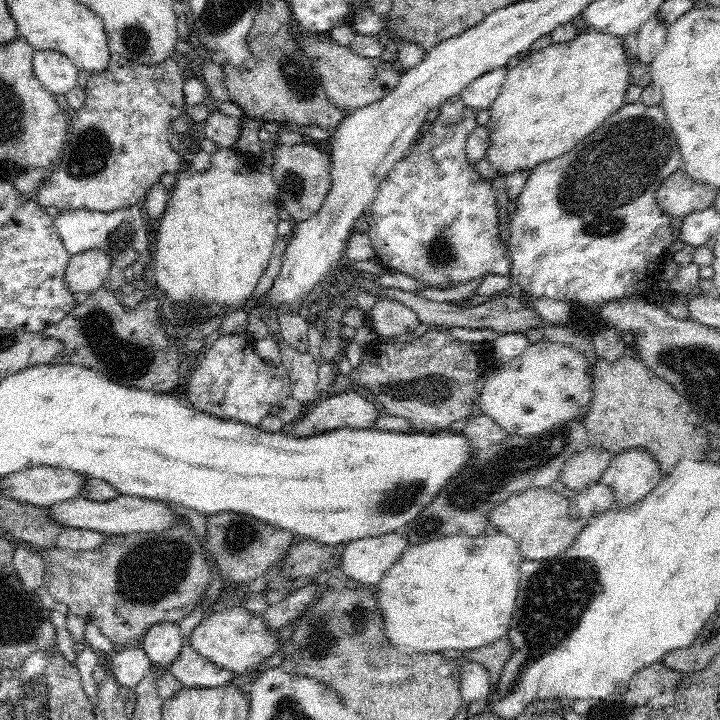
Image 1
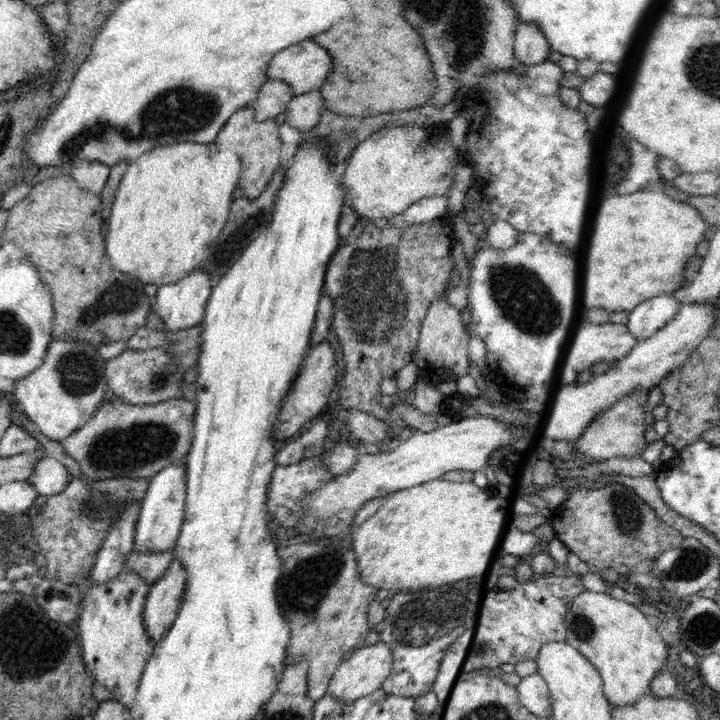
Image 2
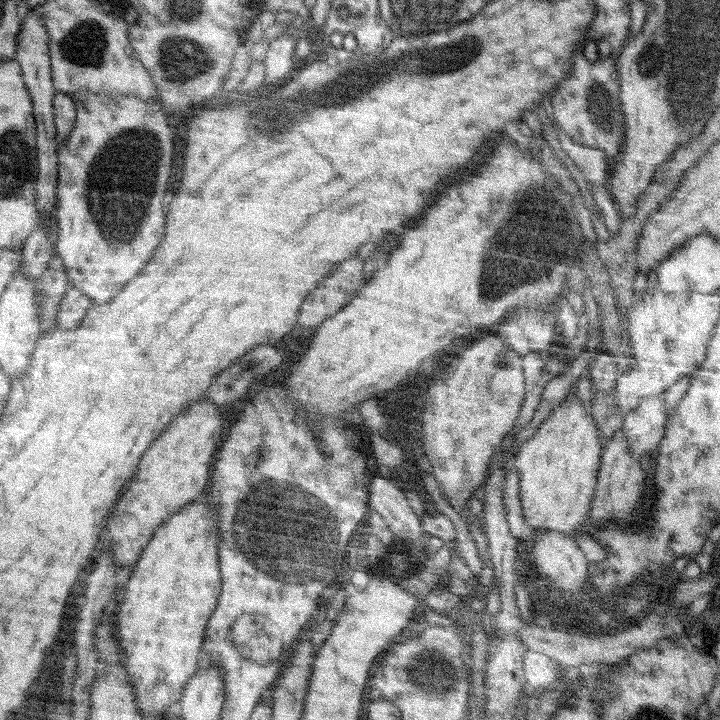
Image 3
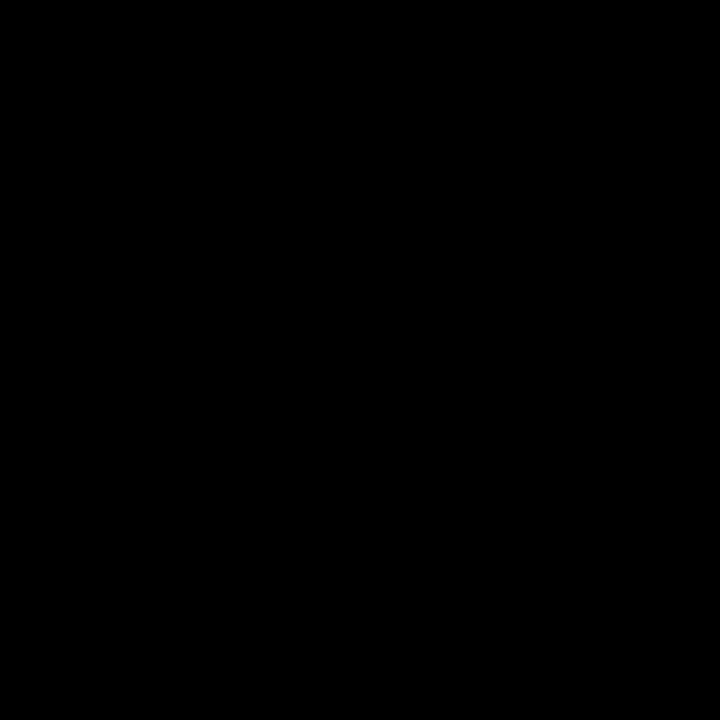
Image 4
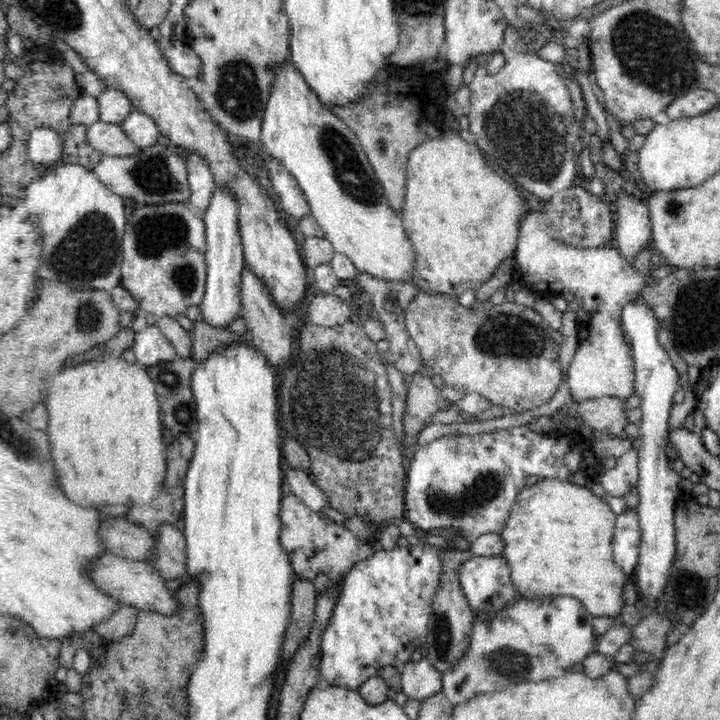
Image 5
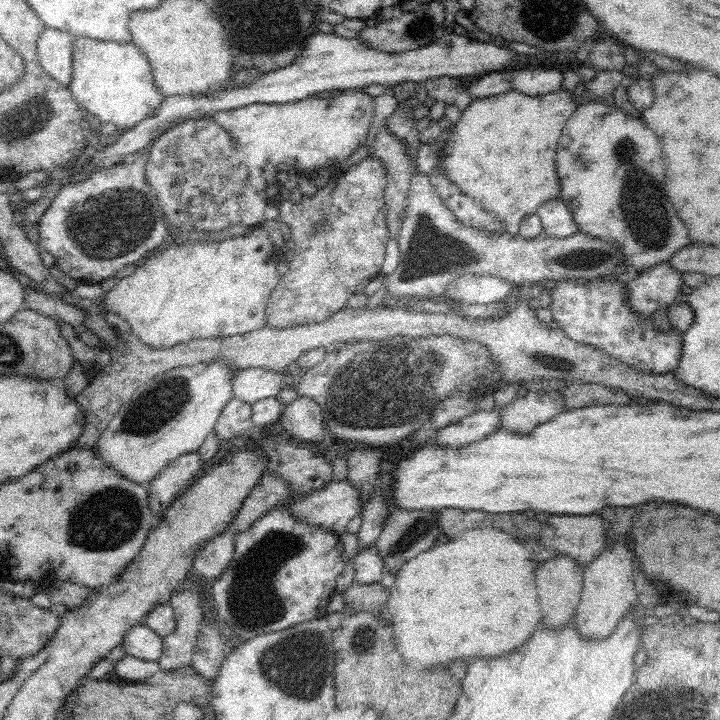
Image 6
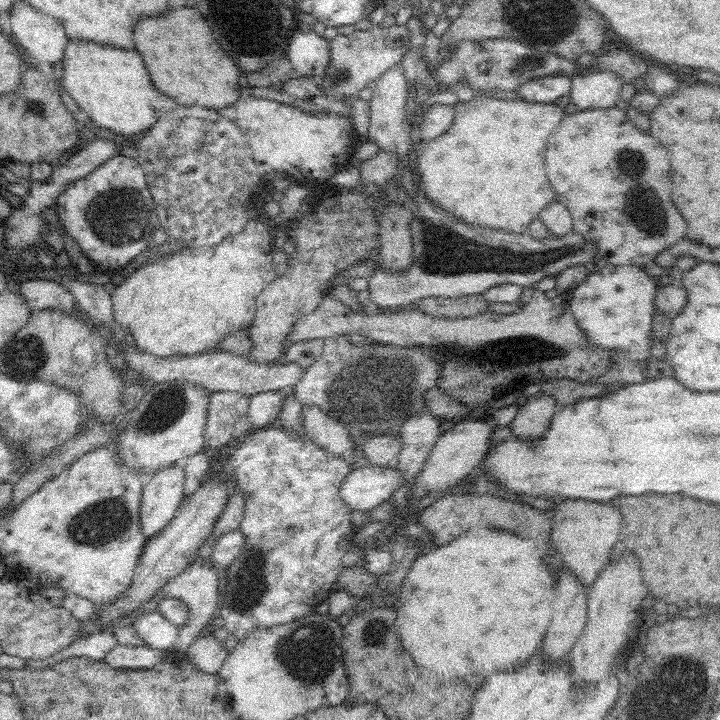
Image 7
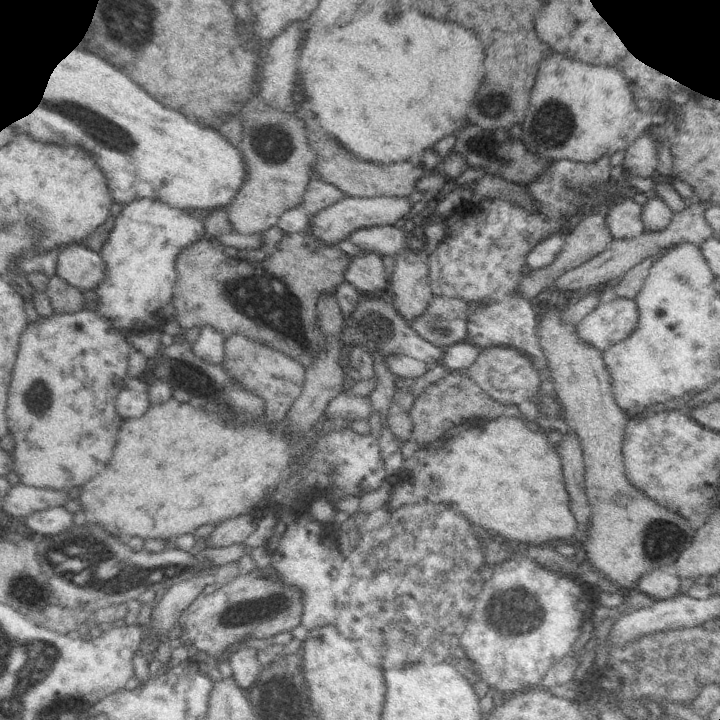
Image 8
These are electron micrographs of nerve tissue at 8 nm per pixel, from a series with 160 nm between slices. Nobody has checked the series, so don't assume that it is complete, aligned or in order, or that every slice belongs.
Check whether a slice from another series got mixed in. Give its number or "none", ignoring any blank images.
3

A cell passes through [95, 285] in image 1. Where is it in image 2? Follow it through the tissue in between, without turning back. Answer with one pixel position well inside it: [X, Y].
[363, 673]

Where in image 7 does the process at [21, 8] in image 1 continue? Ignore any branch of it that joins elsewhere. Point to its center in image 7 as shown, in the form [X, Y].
[111, 86]

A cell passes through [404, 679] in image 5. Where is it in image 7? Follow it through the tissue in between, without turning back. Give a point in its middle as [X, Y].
[614, 306]

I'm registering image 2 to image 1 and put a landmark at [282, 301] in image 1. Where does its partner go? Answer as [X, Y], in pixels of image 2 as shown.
[411, 461]

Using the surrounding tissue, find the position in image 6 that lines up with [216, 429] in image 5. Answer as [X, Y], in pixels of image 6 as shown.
[444, 490]

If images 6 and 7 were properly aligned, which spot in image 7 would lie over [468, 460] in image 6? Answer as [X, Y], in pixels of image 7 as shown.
[477, 457]

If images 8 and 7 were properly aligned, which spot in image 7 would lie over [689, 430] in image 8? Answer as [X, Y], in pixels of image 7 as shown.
[33, 467]

